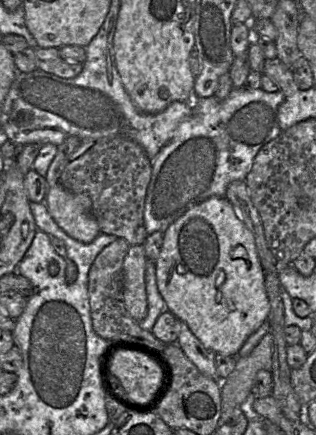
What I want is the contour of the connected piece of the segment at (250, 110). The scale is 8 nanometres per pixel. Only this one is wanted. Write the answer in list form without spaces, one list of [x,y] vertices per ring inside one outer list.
[[[246,87],[232,88],[223,100],[216,96],[199,98],[193,94],[193,99],[188,101],[192,109],[191,115],[178,125],[170,141],[151,160],[152,175],[144,207],[147,234],[164,232],[171,223],[193,206],[212,196],[225,197],[226,189],[231,182],[245,181],[259,150],[281,133],[277,110],[284,99],[281,91],[266,92],[261,88]]]

